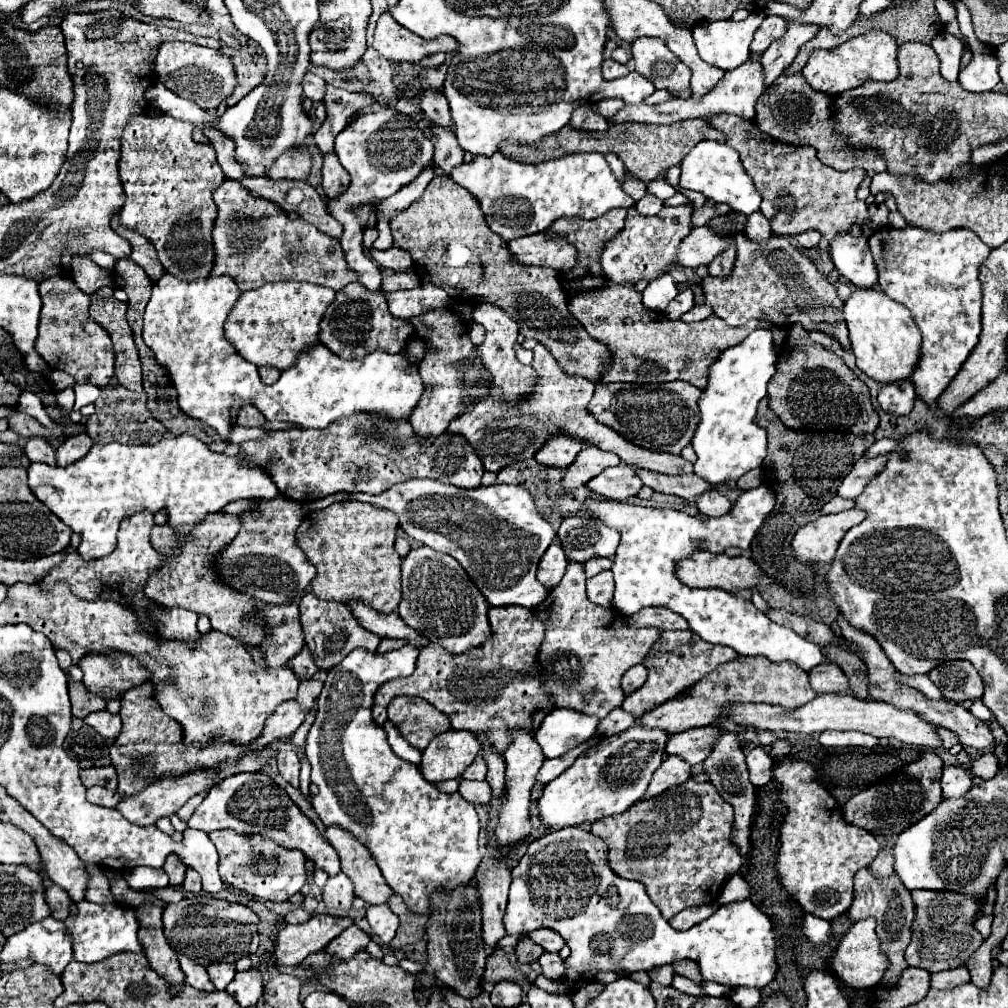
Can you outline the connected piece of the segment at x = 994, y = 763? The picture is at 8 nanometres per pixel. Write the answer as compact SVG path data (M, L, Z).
M984 753L972 761L972 773L984 781L992 779L998 771L1000 771L1000 763L994 753Z

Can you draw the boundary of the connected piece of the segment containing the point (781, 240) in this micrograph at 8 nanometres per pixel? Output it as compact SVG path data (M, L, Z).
M736 231L732 237L738 247L732 273L726 279L708 275L700 281L706 303L714 309L714 315L736 327L750 319L768 321L776 327L802 323L806 331L826 331L834 335L844 349L850 349L848 329L842 315L844 301L838 297L834 285L828 283L828 279L796 245L792 245L784 235L772 235L766 241L752 241L744 231Z

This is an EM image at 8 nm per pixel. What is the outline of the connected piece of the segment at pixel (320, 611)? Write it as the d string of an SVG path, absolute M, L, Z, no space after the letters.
M306 593L300 599L300 623L302 623L302 631L304 631L306 645L310 647L310 651L316 649L316 641L314 641L316 635L318 633L324 635L324 649L314 651L316 653L314 661L316 661L318 669L330 669L330 667L338 665L356 647L364 647L368 651L376 651L376 647L380 643L378 635L374 635L374 633L366 631L364 627L360 627L358 619L354 619L354 615L352 615L348 605L338 603L338 601L322 601L314 593Z

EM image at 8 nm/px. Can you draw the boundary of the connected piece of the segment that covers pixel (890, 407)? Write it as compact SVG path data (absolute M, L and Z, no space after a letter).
M910 381L904 383L888 383L880 387L878 393L878 403L884 411L892 415L906 415L912 409L914 401L914 385Z

